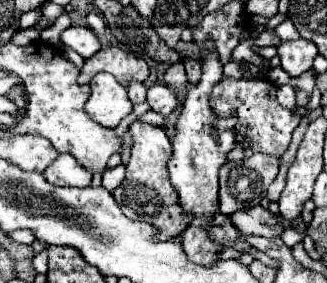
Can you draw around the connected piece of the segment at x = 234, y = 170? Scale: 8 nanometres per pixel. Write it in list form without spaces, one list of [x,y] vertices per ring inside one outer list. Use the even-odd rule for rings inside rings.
[[[254,154],[244,160],[226,162],[220,168],[220,212],[226,216],[232,216],[234,212],[242,208],[254,208],[262,202],[262,198],[268,192],[268,186],[276,178],[280,168],[280,158],[270,154]]]

